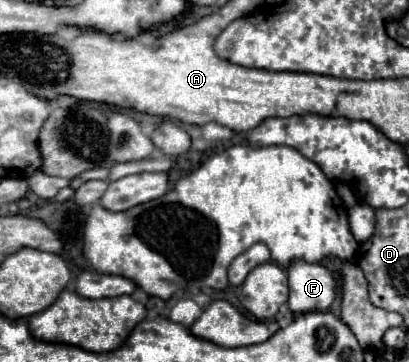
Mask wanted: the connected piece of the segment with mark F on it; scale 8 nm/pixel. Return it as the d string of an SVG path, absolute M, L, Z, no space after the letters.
M294 261L288 267L290 299L288 307L294 313L326 311L336 299L336 281L320 263Z

